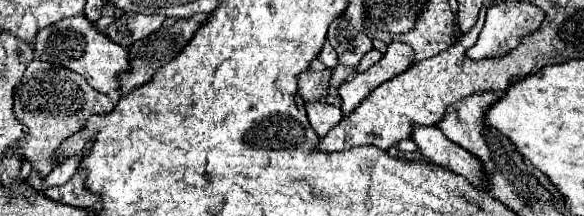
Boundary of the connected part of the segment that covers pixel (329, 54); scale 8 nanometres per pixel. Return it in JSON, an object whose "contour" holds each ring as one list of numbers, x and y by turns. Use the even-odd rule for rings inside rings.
{"contour":[[328,42,322,46,322,50,320,50,318,54,320,54,318,60,320,60,326,68,334,68,334,66,336,66,336,50,334,50]]}

